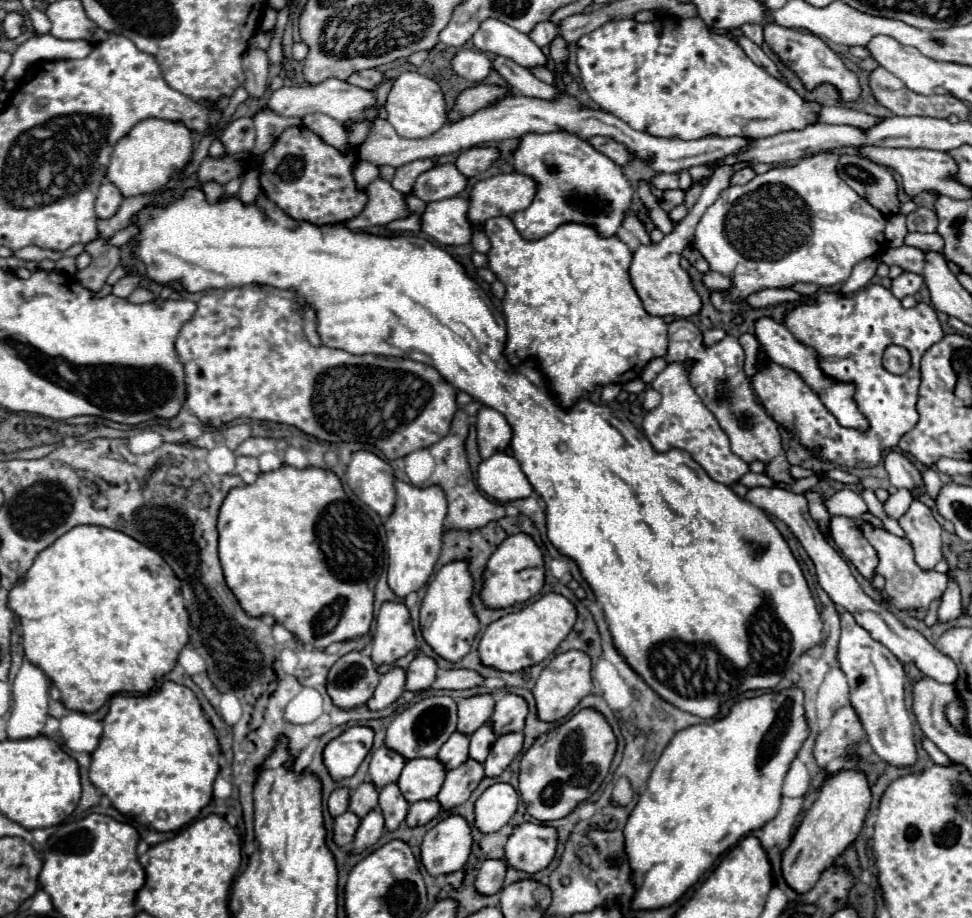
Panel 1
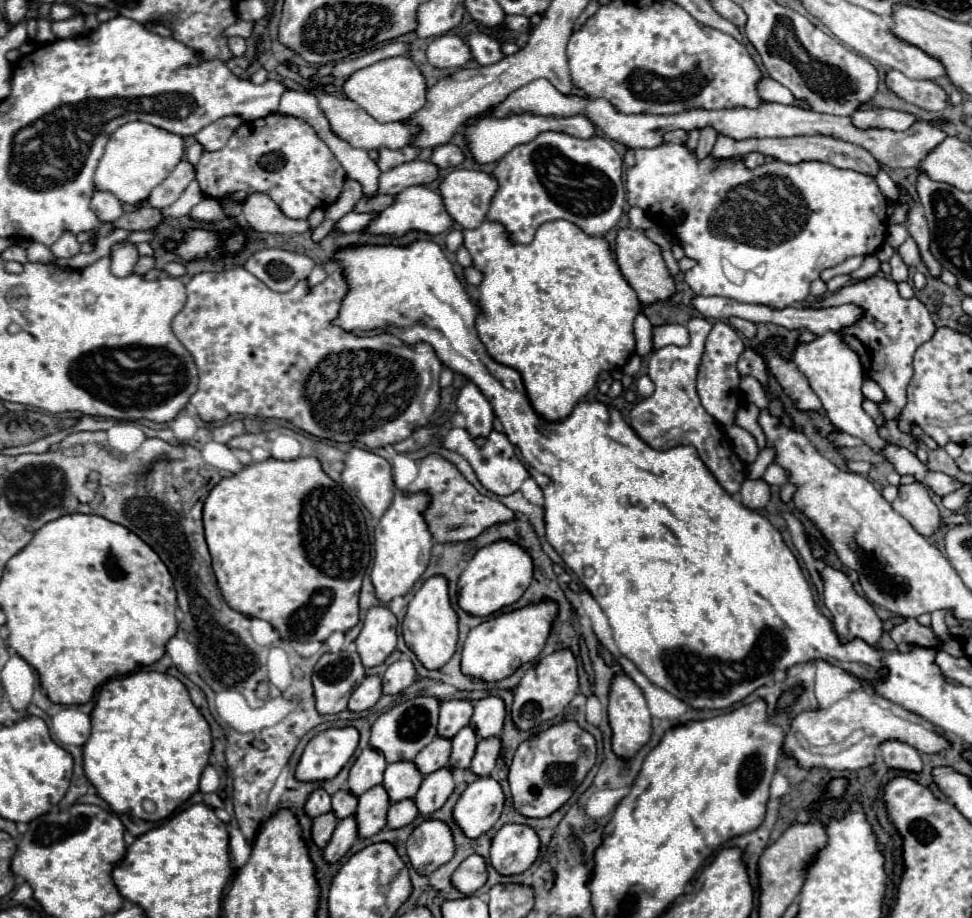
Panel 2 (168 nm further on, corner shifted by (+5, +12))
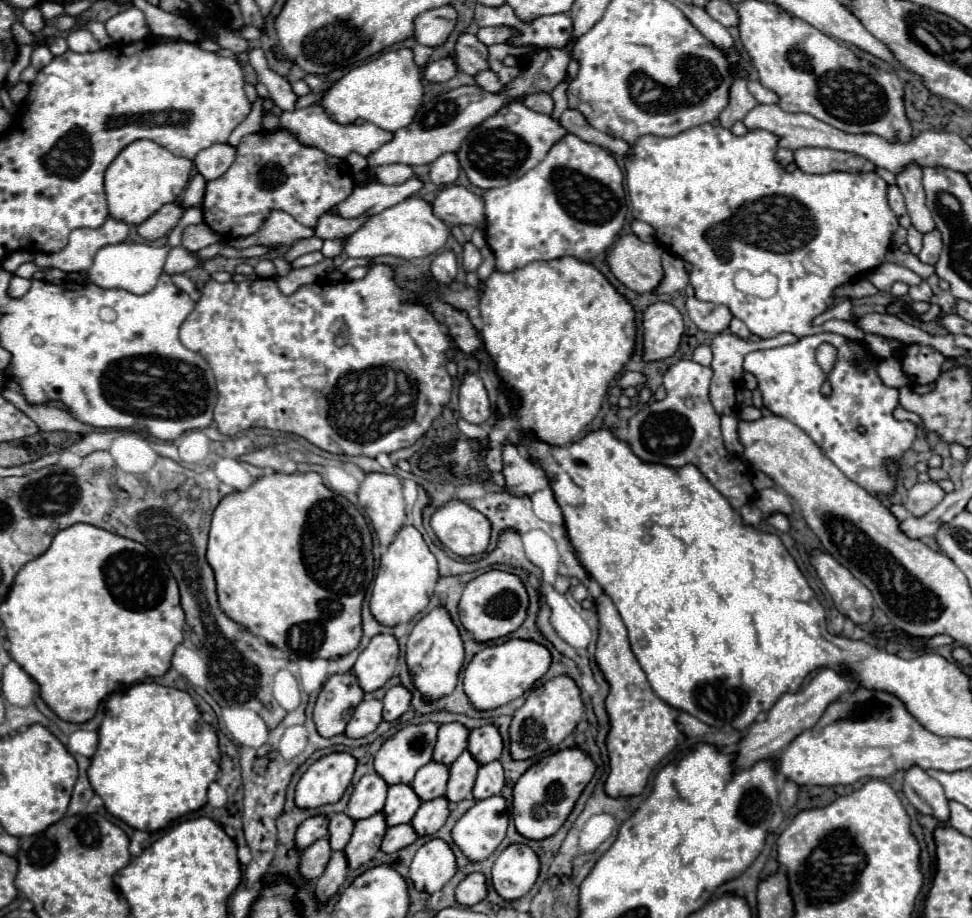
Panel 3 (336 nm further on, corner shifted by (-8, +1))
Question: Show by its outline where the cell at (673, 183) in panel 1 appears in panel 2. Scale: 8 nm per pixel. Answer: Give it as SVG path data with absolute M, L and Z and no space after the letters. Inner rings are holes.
M671 130L663 134L663 142L655 148L635 148L635 166L627 166L625 168L625 186L627 186L627 202L629 206L641 206L655 222L657 214L659 220L667 222L669 226L673 226L673 236L679 240L681 248L685 250L685 256L695 260L697 264L685 272L685 282L689 284L689 288L695 294L701 296L725 296L737 302L747 302L747 304L761 304L761 306L769 306L773 310L781 310L793 304L801 304L807 296L809 296L809 286L813 280L817 280L821 276L821 272L825 268L833 268L837 264L841 264L843 260L847 260L849 256L867 256L873 254L883 242L885 242L885 220L887 220L887 198L881 194L881 190L877 188L877 182L873 176L861 174L861 172L851 172L851 170L841 170L835 168L827 162L799 162L799 164L785 164L781 160L775 160L773 164L763 164L757 166L753 170L745 168L741 158L731 158L731 160L723 160L723 158L713 158L707 156L703 160L699 160L695 156L695 152L691 152L687 146L687 132L685 130ZM723 260L733 262L733 266L739 266L745 270L745 282L743 284L733 284L723 270Z

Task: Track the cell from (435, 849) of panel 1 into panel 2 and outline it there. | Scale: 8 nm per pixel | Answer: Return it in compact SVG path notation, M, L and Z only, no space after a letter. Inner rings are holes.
M441 820L421 822L407 840L407 856L411 866L429 876L439 866L447 864L455 854L455 842L451 830Z

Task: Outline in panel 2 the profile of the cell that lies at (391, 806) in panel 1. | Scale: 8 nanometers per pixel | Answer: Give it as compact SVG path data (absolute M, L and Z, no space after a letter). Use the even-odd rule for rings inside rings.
M375 786L357 798L355 822L359 824L359 838L371 838L385 828L387 810L391 806L383 786Z

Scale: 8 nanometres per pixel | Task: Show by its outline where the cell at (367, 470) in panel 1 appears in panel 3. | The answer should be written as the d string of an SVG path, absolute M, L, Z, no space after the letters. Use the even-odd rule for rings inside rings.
M366 473L366 479L360 483L358 503L370 517L380 543L392 543L396 531L406 521L400 479L390 473Z

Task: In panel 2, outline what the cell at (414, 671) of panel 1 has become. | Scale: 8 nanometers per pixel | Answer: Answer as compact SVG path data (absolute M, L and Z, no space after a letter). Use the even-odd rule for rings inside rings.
M399 660L391 664L383 674L383 694L399 694L415 682L417 674L409 660Z

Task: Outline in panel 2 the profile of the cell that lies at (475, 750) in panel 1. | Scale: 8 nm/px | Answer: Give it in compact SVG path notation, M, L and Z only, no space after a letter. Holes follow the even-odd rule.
M465 726L453 740L451 740L451 758L449 758L449 768L451 770L467 770L471 764L471 758L475 754L477 746L477 736L475 730Z

